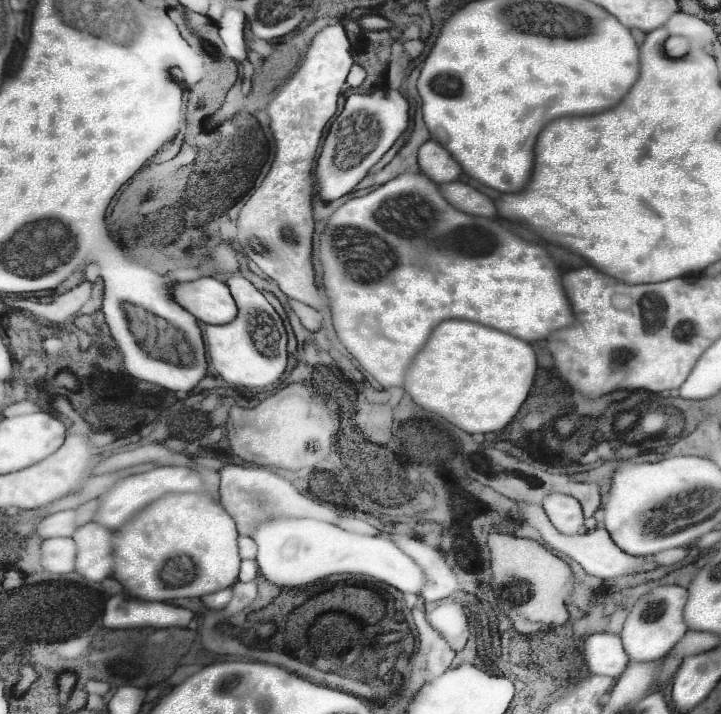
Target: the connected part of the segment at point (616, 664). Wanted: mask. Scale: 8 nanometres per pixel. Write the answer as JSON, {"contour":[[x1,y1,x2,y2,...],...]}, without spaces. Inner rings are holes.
{"contour":[[592,634,584,640,584,660,592,674,618,678,628,664,628,654,618,634]]}

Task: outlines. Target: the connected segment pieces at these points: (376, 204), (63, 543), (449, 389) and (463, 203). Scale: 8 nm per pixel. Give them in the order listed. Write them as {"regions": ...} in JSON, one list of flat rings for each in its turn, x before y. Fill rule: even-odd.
{"regions":[[[374,190,366,196,352,198,330,216,328,224,352,226,352,228,358,228,366,234,376,234,378,236,378,228,382,228,382,224,378,222,376,212,380,210,382,204,384,202,382,202,382,196,380,196,380,190]],[[48,538,42,542,42,566,54,574,74,572,76,544,72,538]],[[454,318,454,320,444,320,436,326,428,344,412,362,406,374,404,390,418,406,442,416,446,422,458,426,460,430,468,434,478,434,478,432,486,434,502,430,518,414,520,406,524,404,534,384,536,370,538,370,536,352,528,342,510,336,506,332,500,332,496,328,488,328,484,324]],[[450,182,450,184,442,184,440,186,442,196,458,210,466,212,466,214,474,214,474,216,486,216,492,218,496,216,496,206,494,202,484,196,482,192,478,192,476,188,464,184,464,182]]]}

